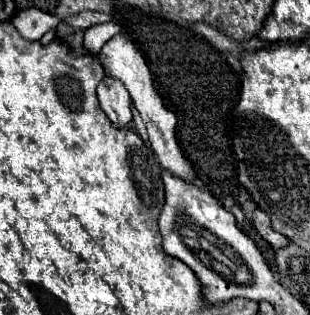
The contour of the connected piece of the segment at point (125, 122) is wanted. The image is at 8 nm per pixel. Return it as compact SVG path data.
M104 78L98 84L98 100L106 116L116 128L134 128L132 110L130 110L130 96L122 82L114 78Z

